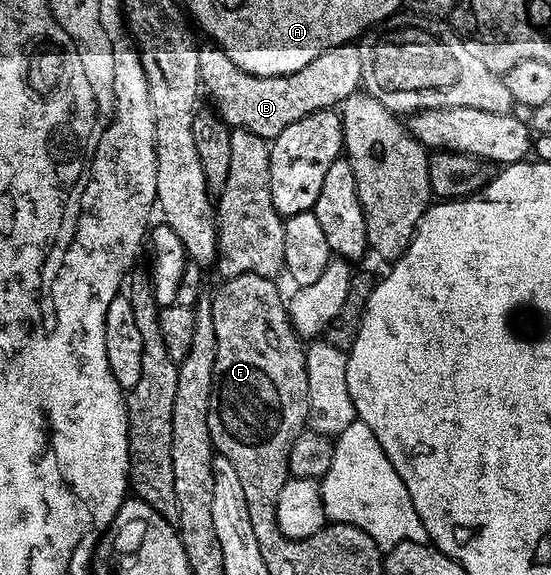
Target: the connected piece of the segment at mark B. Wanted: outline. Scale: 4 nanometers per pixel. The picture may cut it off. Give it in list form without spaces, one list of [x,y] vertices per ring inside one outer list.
[[[355,43],[337,45],[321,57],[309,61],[305,69],[281,77],[257,77],[241,71],[220,47],[214,45],[199,48],[199,81],[211,90],[213,98],[219,102],[218,114],[232,129],[242,129],[257,133],[257,137],[268,141],[276,139],[293,121],[301,121],[314,111],[338,108],[353,92],[360,90],[361,53]]]

